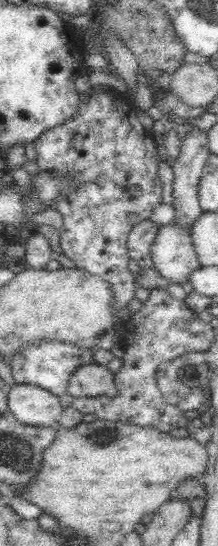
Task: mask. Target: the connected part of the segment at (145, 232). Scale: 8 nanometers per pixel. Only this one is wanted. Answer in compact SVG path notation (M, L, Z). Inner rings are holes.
M146 219L137 223L129 232L127 249L130 258L138 263L140 268L153 267L151 245L160 230L152 220Z

